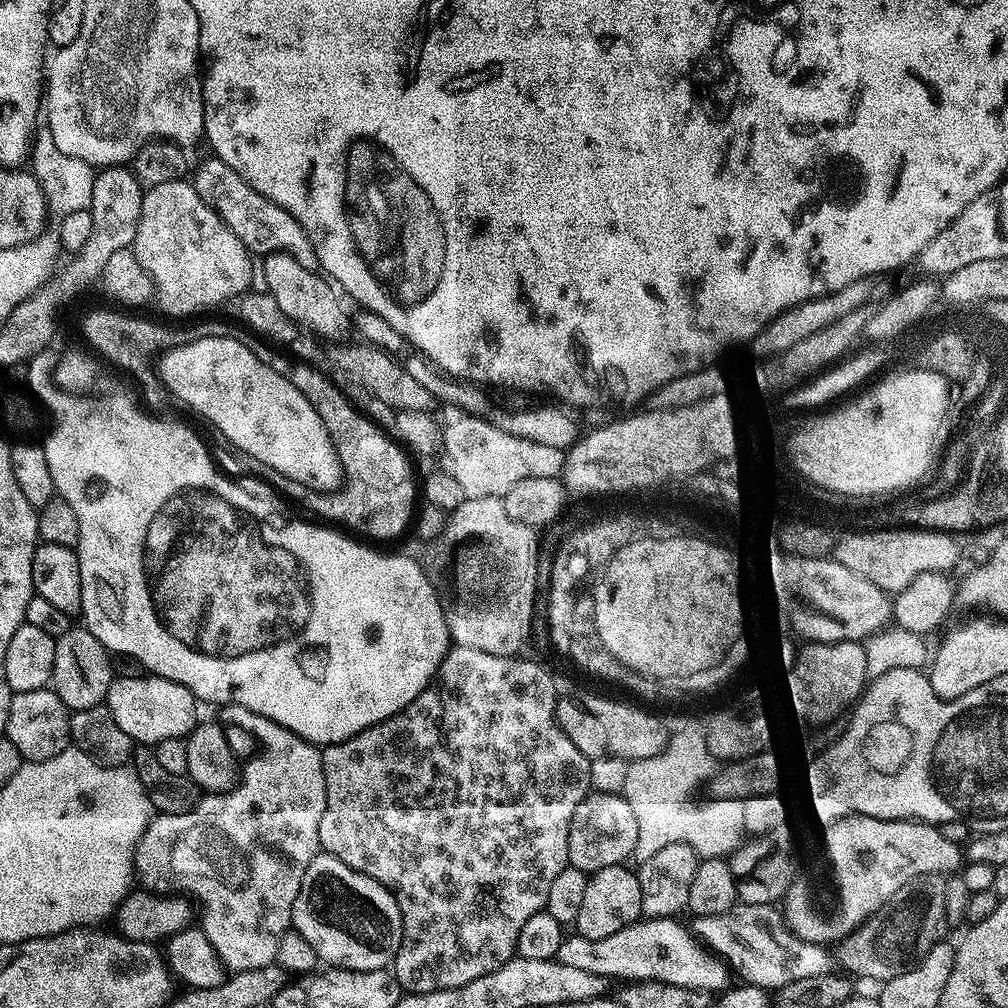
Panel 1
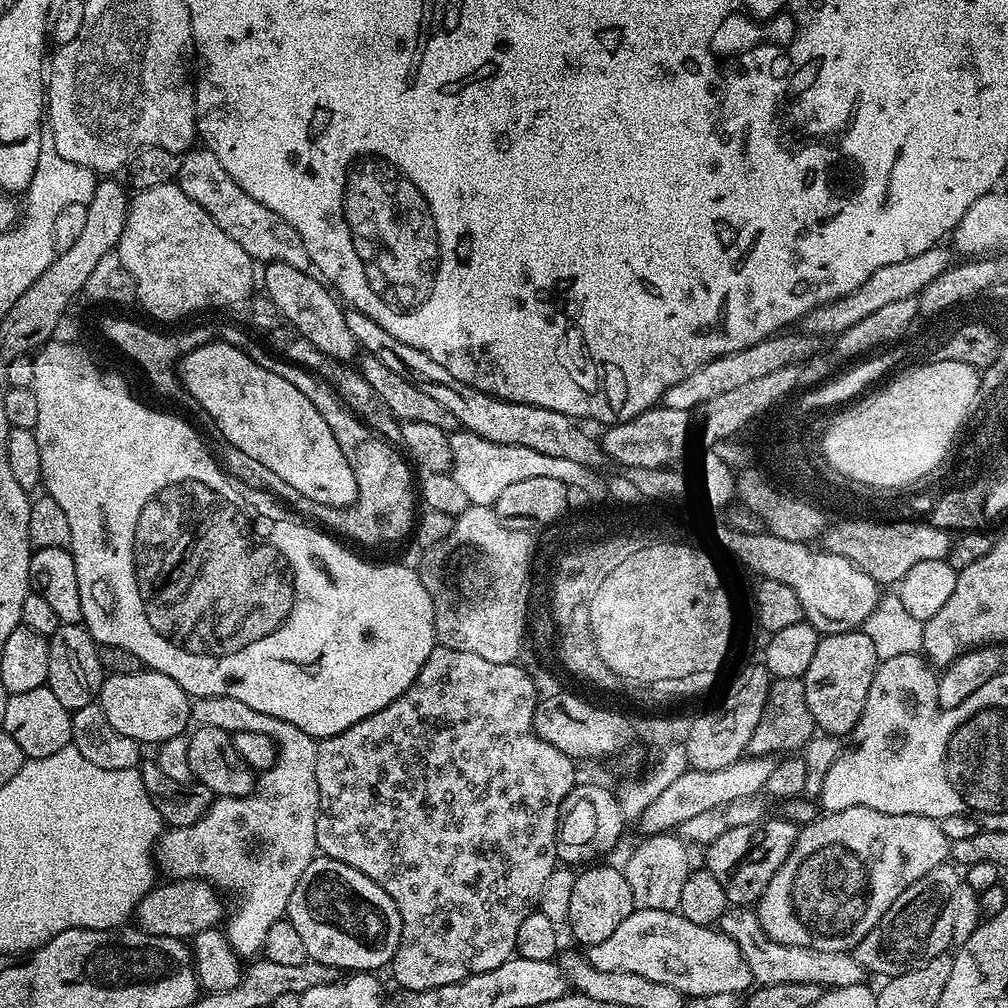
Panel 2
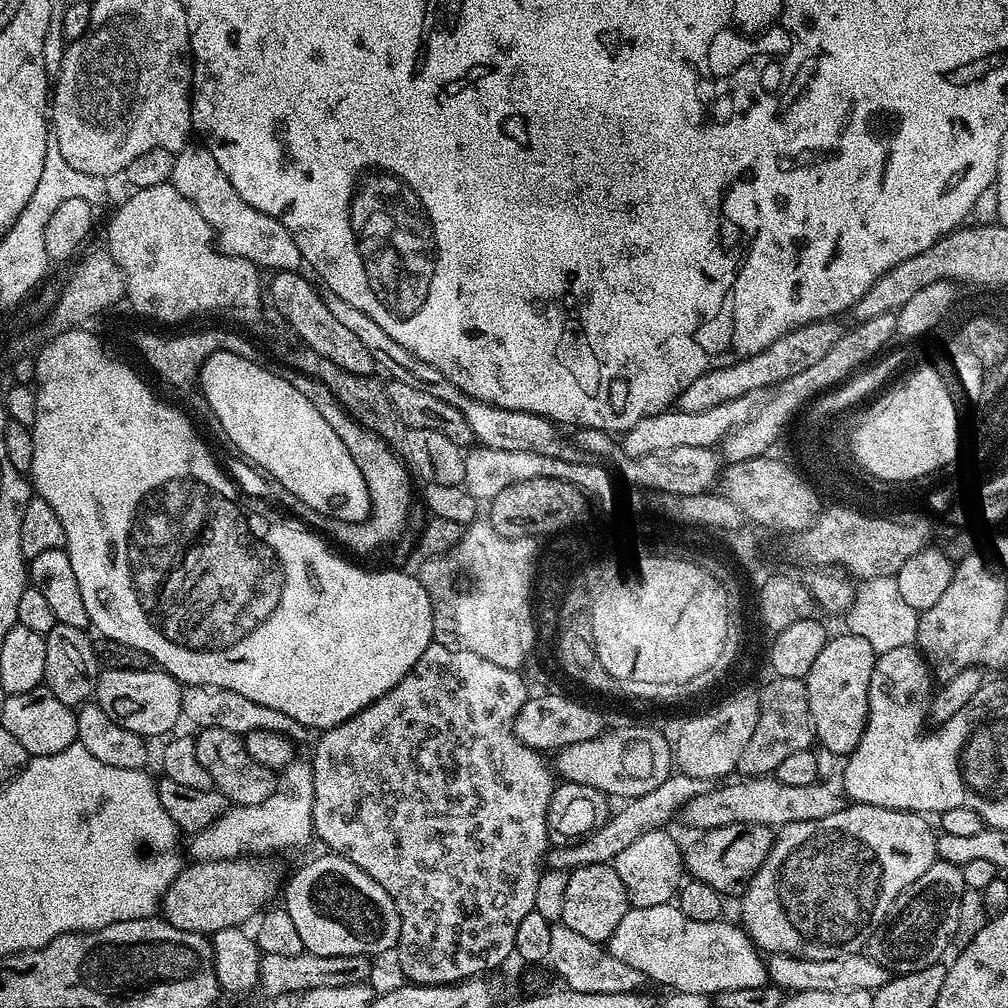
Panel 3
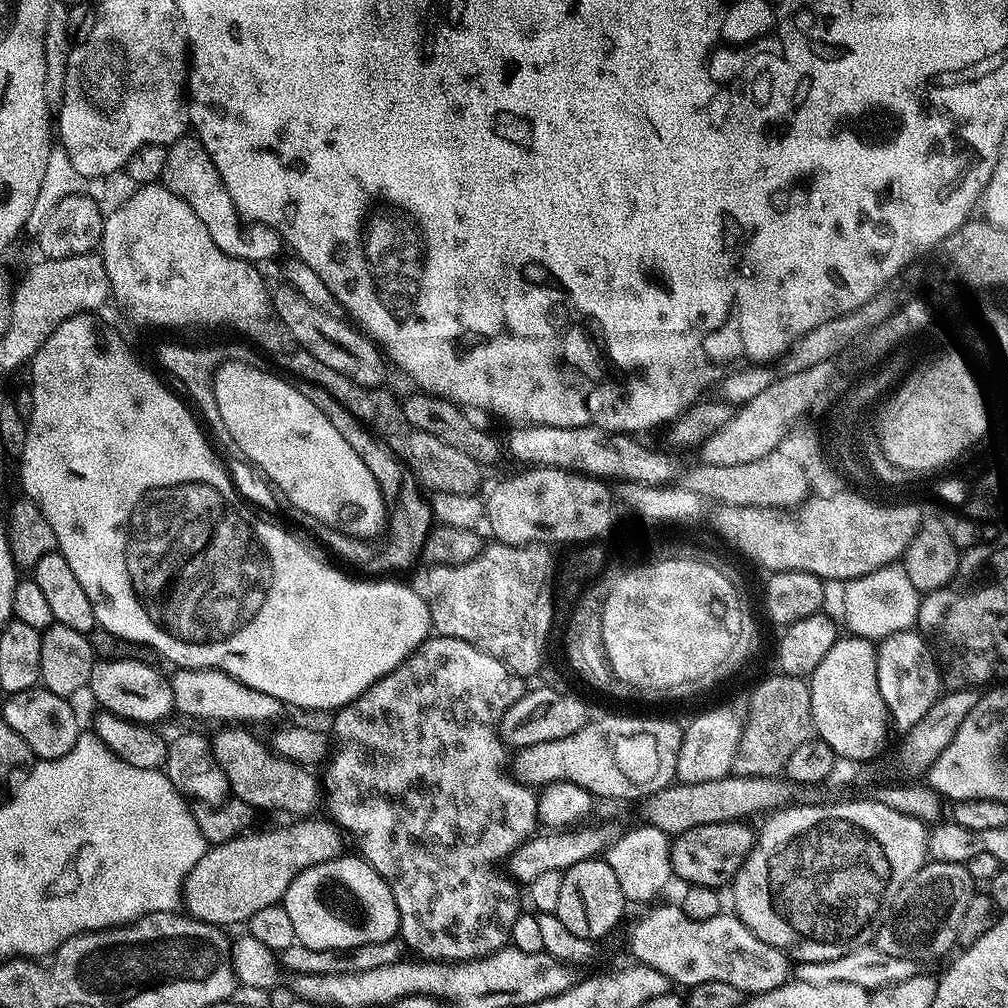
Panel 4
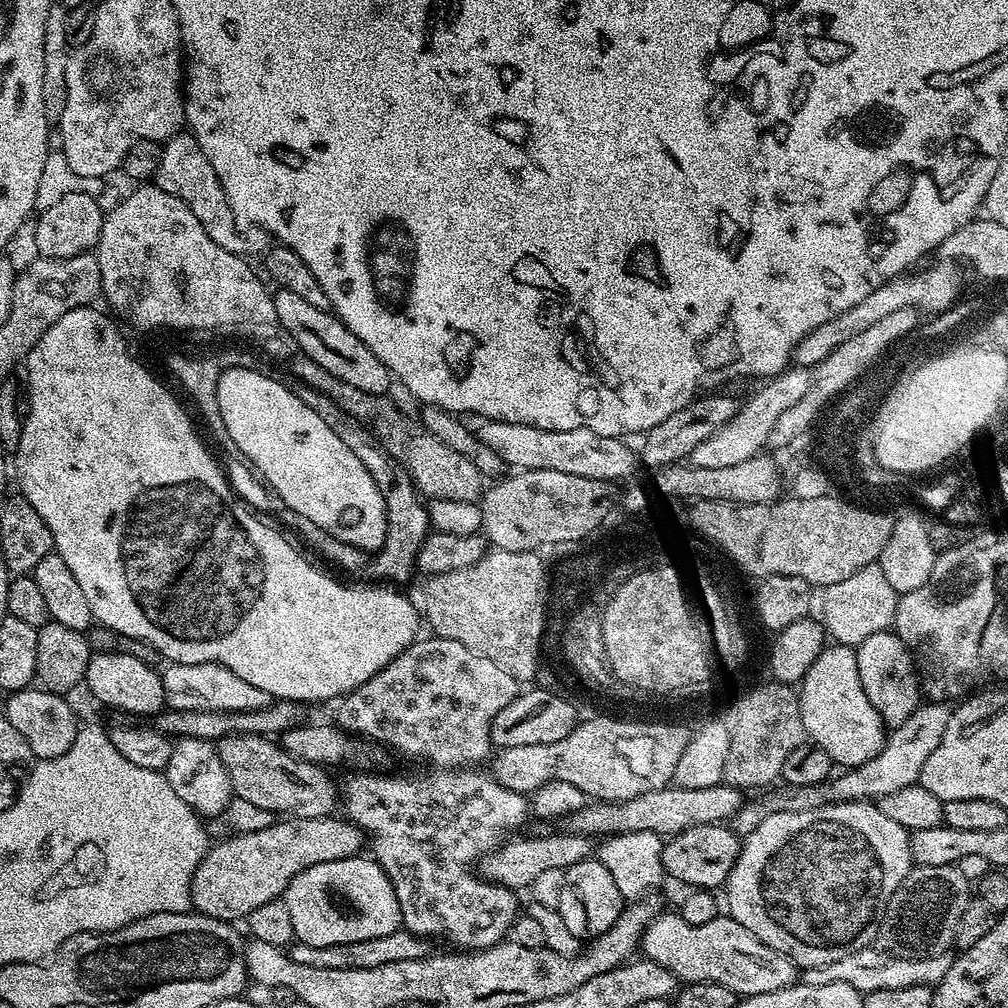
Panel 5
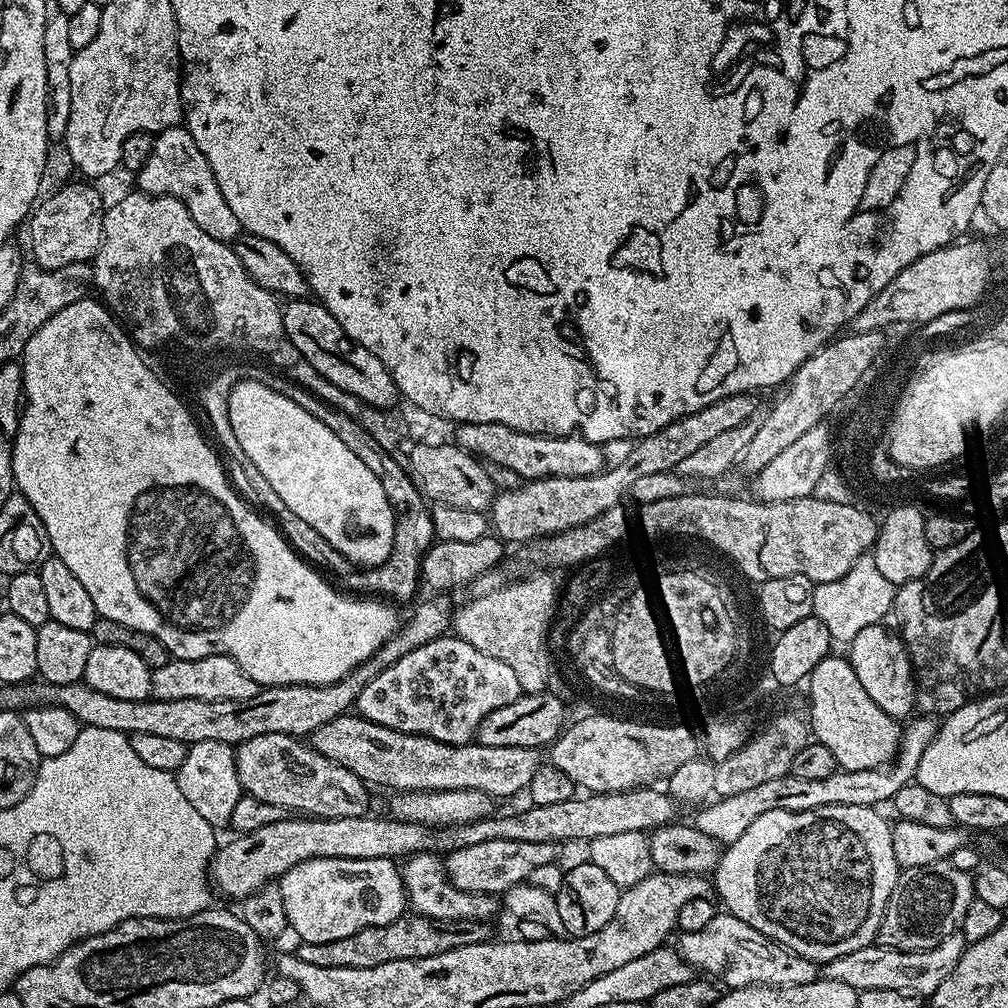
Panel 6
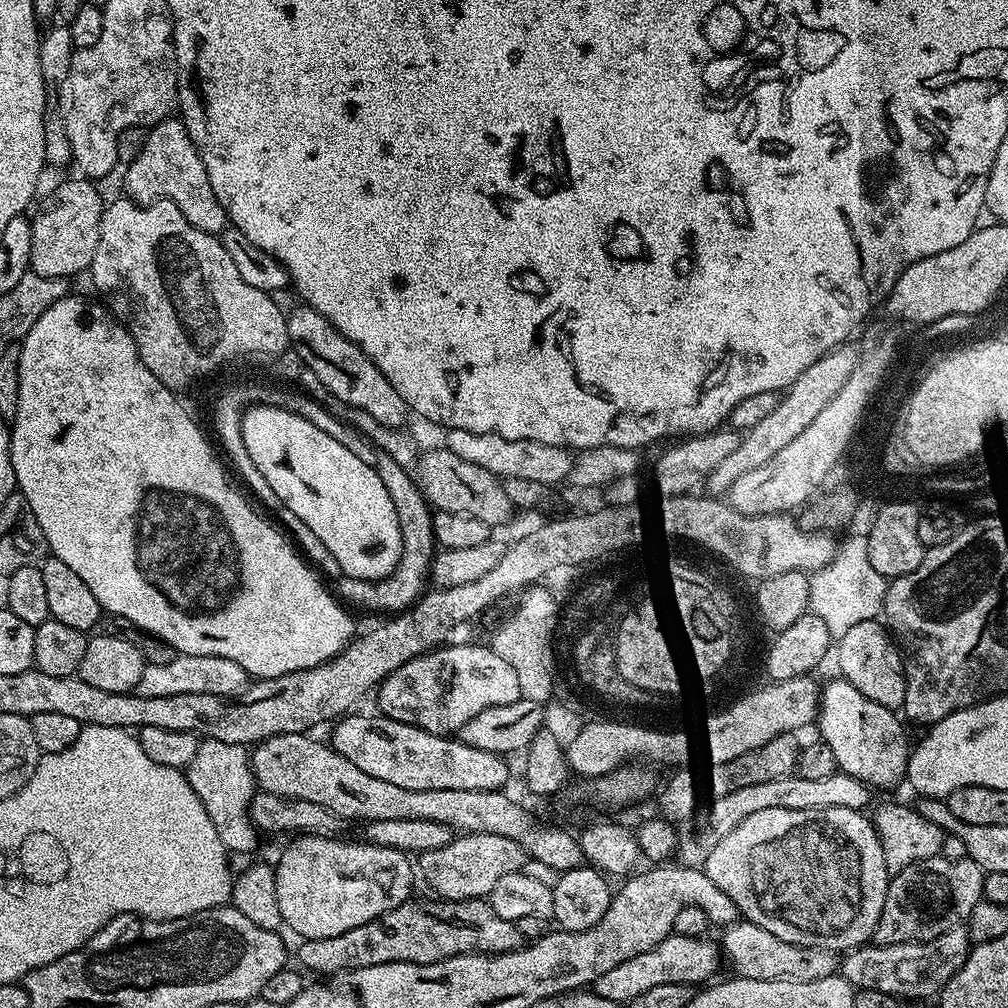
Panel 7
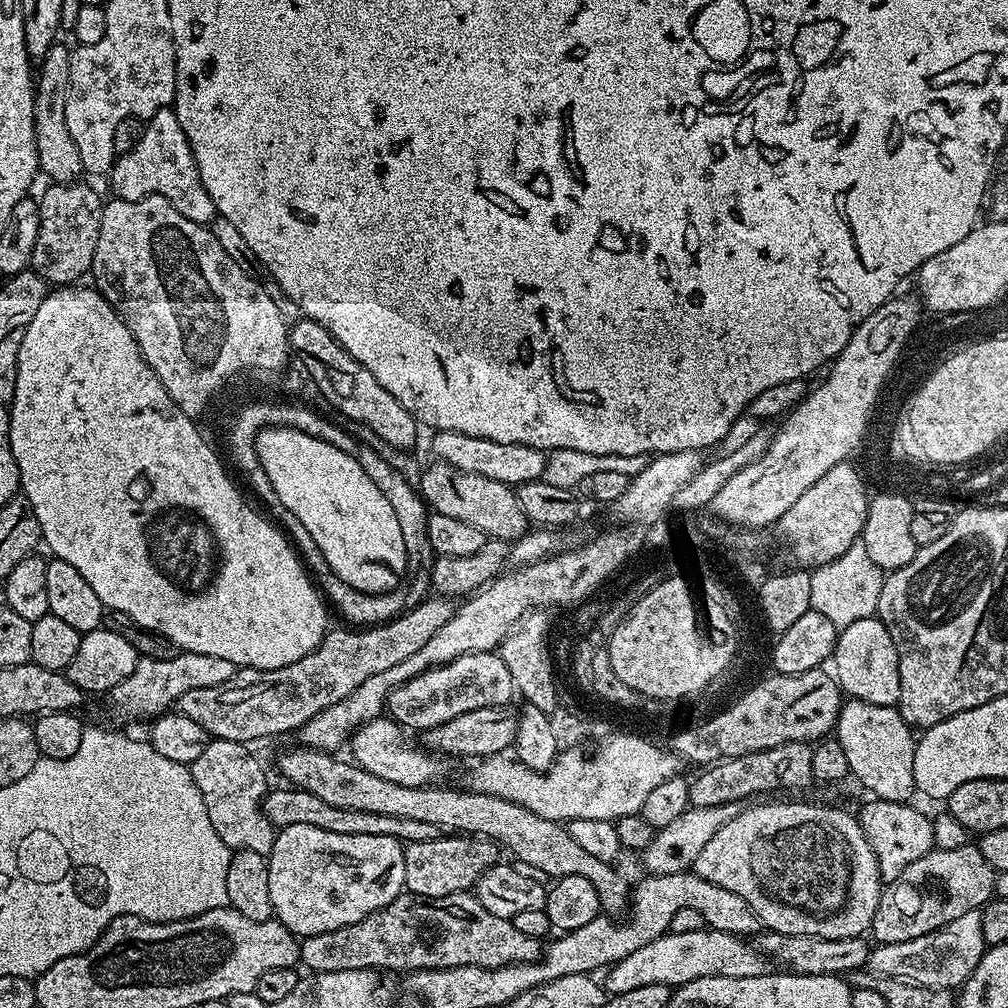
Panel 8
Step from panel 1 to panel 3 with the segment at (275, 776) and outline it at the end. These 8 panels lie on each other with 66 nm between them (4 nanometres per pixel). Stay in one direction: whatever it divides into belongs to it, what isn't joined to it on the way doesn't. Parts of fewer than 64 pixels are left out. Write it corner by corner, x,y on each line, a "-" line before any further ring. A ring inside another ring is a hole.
189,684
180,693
180,714
185,721
196,724
197,729
221,728
237,734
250,730
270,730
288,736
294,742
301,742
310,736
309,729
302,727
290,714
282,714
282,710
274,710
270,706
262,706
258,702
250,702
243,694
234,694
234,690
226,690
218,686
202,686
-
297,758
283,769
278,787
270,798
257,804
229,807
208,828
191,833
188,852
193,861
199,860
239,860
241,858
264,858
267,852
288,852
291,848
300,848
309,839
313,839
312,811
314,810
314,774
307,759

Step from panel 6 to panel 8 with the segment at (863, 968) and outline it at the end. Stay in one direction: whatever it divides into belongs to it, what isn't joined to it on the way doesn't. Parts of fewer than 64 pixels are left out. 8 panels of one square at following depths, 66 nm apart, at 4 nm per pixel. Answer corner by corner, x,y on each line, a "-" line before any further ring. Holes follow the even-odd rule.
979,911
962,914
946,926
922,938
910,938
910,942
876,944
868,953
866,965
869,973
880,978
902,980
923,988
959,989
970,978
974,966
984,957
986,945
982,938
982,918

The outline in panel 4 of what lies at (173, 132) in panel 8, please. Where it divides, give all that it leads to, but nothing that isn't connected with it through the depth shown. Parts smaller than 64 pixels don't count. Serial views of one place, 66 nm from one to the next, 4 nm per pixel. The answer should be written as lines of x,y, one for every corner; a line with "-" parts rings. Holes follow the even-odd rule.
185,134
170,145
162,183
174,194
178,194
178,198
182,198
182,202
186,202
190,210
198,214
198,218
202,218
202,226
206,226
206,230
210,230
210,238
214,238
214,246
218,246
218,250
226,255
260,266
263,265
263,260
274,259
282,249
280,235
270,226
245,226
242,223
242,217
237,212
210,154
206,154
195,135

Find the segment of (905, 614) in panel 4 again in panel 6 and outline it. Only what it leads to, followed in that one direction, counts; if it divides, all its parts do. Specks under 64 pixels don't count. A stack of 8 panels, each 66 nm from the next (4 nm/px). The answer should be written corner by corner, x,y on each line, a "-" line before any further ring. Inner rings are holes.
865,554
842,578
813,587
811,611
826,626
835,643
848,644
860,630
881,623
891,613
895,589
895,583
879,573
872,556

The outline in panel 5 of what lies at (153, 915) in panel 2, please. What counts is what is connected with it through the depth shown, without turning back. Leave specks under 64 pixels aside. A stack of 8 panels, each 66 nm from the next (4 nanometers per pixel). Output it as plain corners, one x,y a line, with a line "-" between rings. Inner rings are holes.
336,814
301,820
280,818
276,823
266,826
266,830
254,830
254,834
242,834
241,836
229,835
213,843
196,868
192,879
192,908
201,916
229,922
243,921
254,910
258,910
258,906
264,906
271,900
281,899
292,879
310,870
310,866
318,866
322,862
338,862
345,860
347,856
359,856
365,848
364,829

